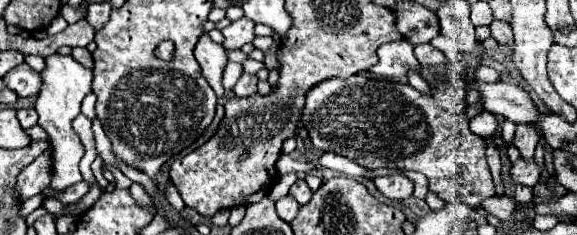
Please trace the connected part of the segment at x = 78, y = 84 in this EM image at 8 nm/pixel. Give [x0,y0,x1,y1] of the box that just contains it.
[35,54,93,200]

